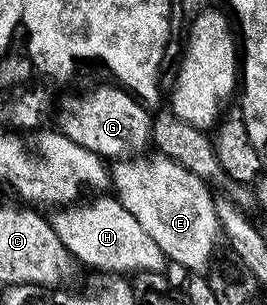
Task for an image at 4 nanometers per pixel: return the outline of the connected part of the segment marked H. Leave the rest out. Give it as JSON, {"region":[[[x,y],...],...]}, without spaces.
{"region":[[[94,196],[91,202],[82,200],[77,204],[55,209],[49,215],[50,227],[54,229],[56,236],[60,236],[60,244],[64,244],[64,248],[68,248],[68,252],[81,265],[83,262],[84,265],[92,266],[96,270],[110,270],[106,272],[114,276],[133,276],[139,272],[151,275],[165,271],[168,259],[160,244],[156,244],[156,240],[152,240],[152,236],[148,236],[148,232],[140,228],[136,216],[132,216],[132,212],[128,212],[128,208],[124,208],[117,197],[102,197],[106,196]]]}

